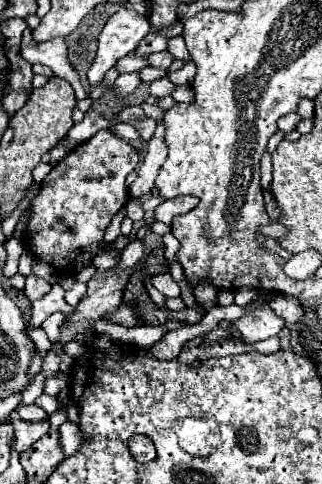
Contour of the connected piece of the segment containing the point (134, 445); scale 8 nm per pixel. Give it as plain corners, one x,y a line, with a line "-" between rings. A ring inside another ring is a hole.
135,435
129,441
129,451
131,455
139,461
139,463
147,463
151,459
155,459
155,445
147,435

